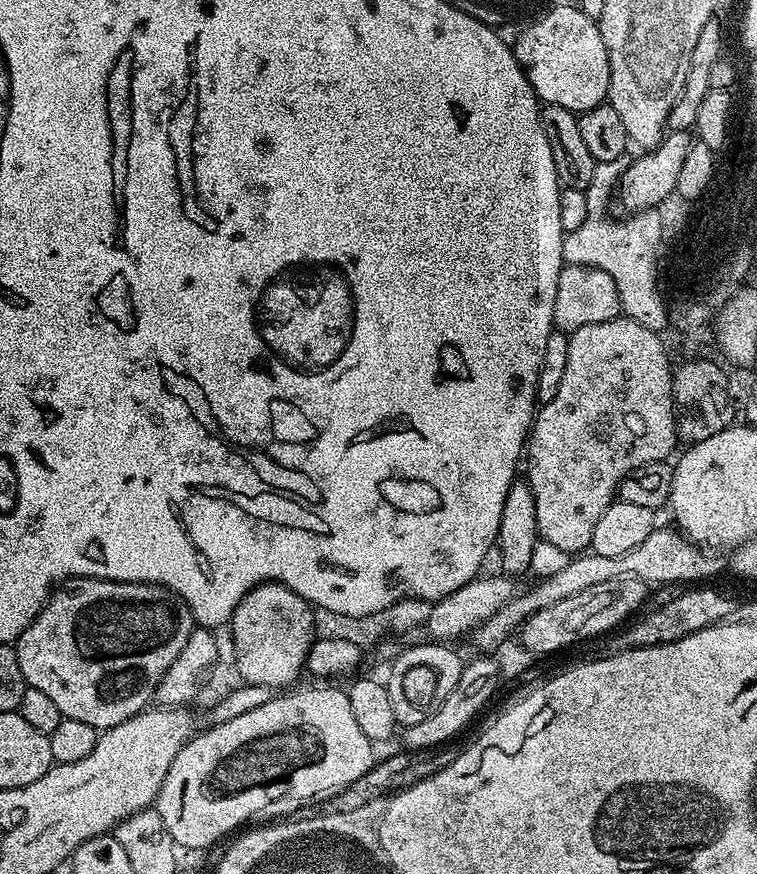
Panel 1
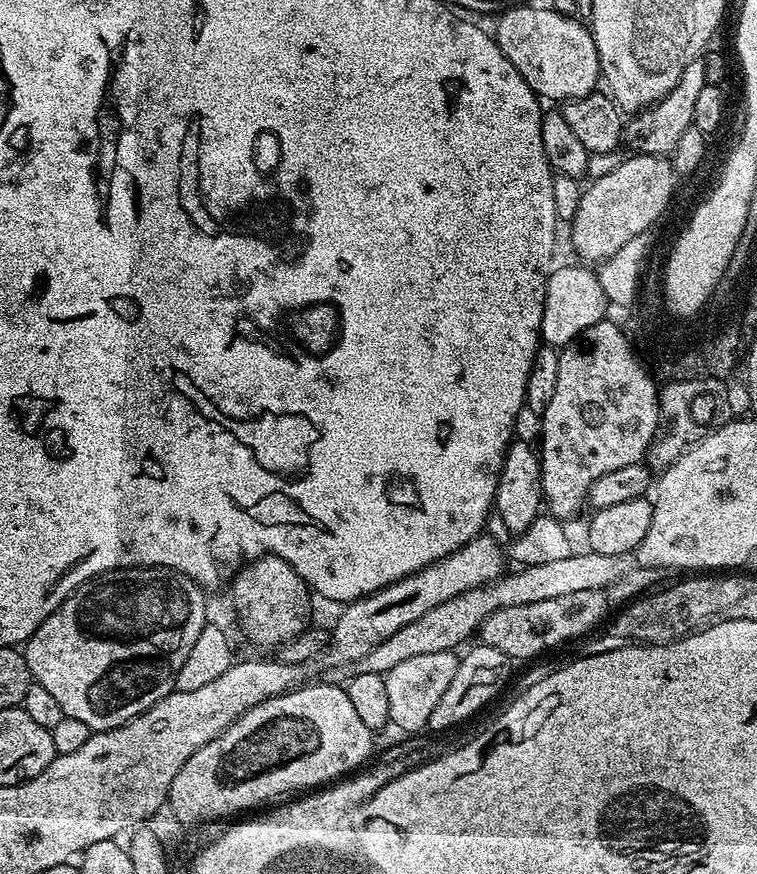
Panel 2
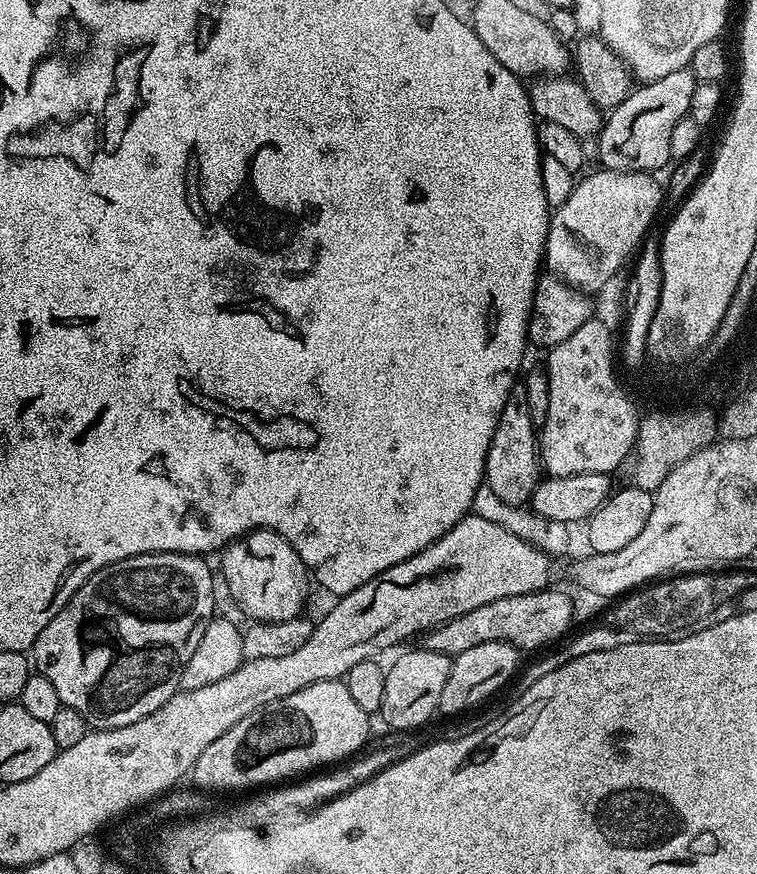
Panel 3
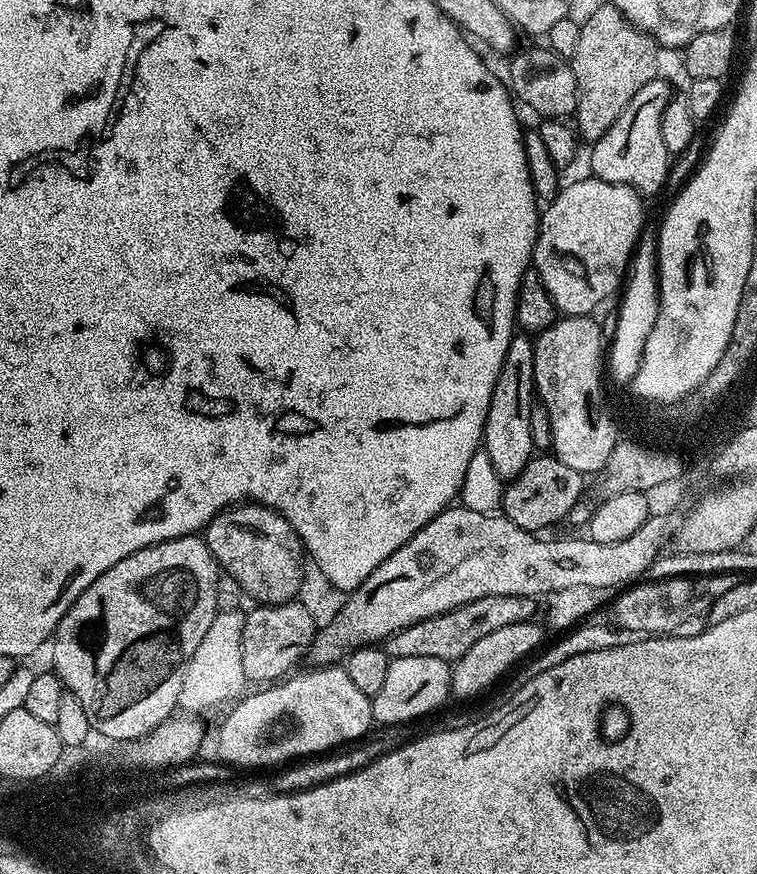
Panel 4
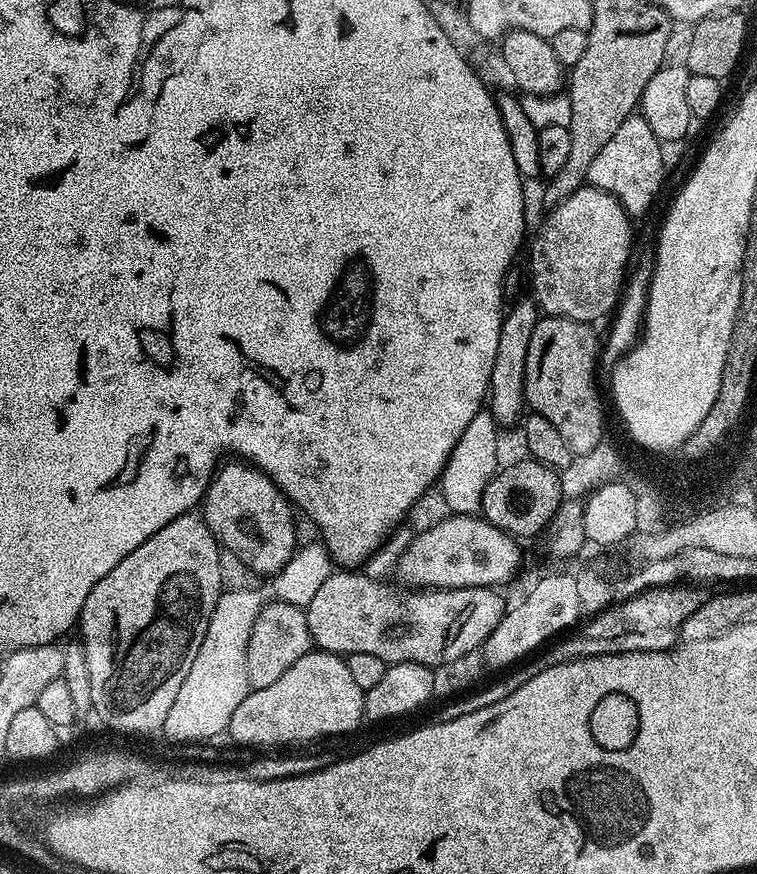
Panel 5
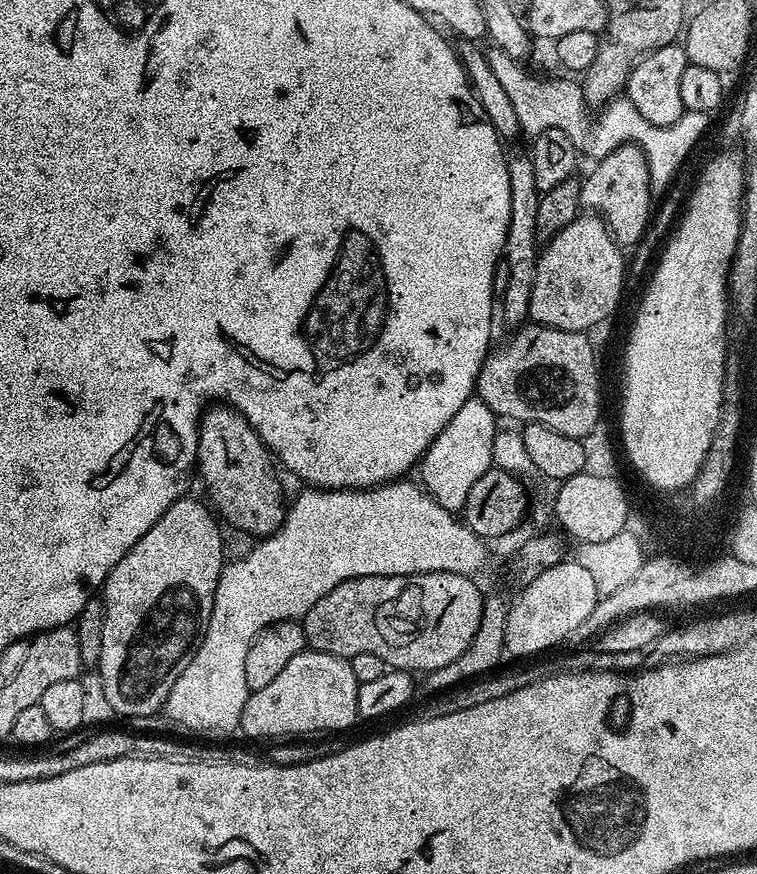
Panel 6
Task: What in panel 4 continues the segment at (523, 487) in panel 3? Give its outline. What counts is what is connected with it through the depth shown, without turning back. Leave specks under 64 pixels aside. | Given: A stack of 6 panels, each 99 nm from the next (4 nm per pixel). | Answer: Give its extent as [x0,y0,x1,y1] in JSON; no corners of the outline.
[482,334,535,482]

